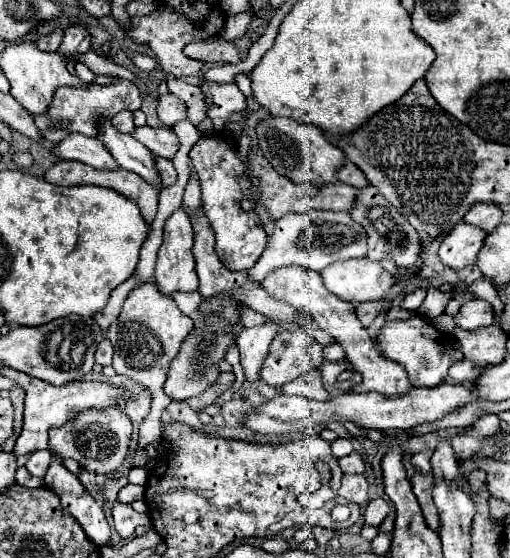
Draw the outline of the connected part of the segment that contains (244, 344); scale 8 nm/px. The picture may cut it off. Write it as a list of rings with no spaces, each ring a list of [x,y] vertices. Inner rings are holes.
[[[265,317],[265,323],[255,327],[243,327],[237,337],[237,347],[241,353],[241,365],[245,371],[245,377],[249,381],[255,381],[259,377],[263,359],[267,357],[271,341],[285,331],[285,327],[295,327],[295,323],[287,321],[273,321],[271,317]]]

